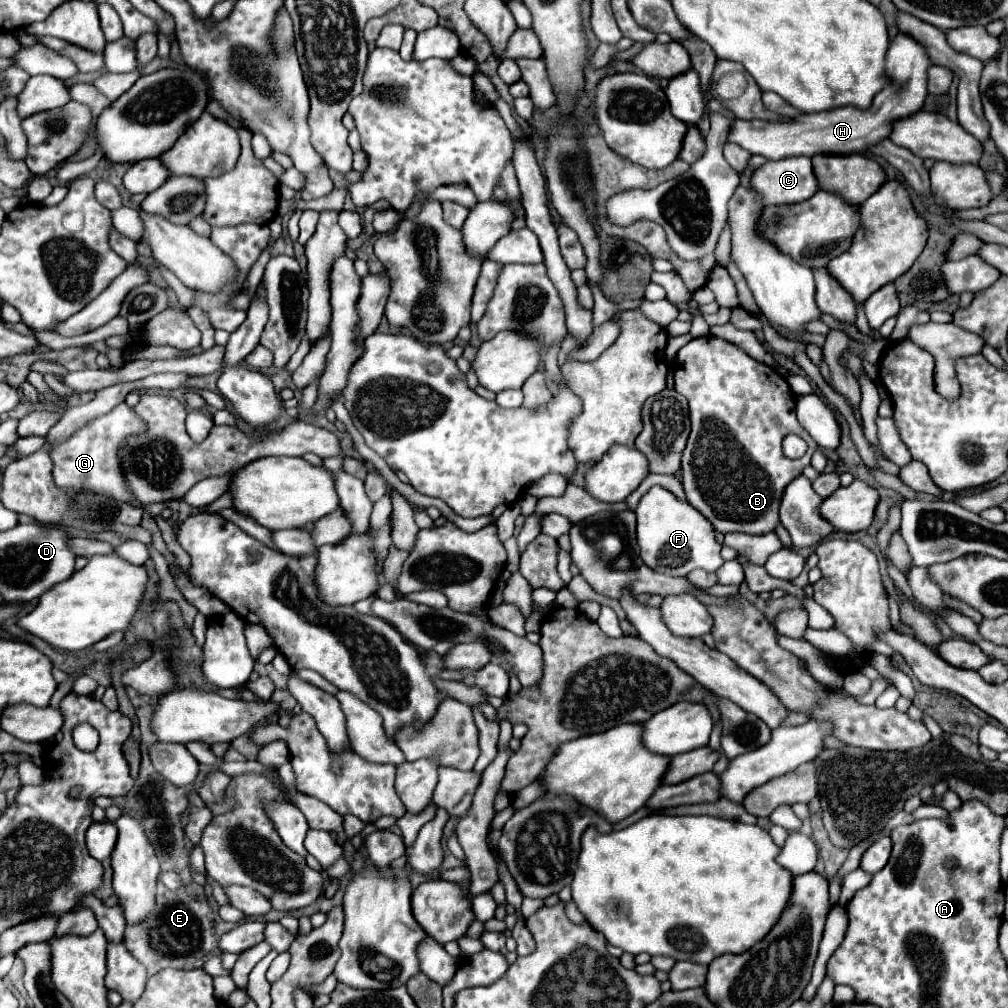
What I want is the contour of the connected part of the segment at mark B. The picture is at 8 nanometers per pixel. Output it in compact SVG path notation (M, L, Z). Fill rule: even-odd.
M717 336L693 338L689 344L685 344L679 350L675 362L677 362L675 390L687 396L689 416L691 416L691 436L687 440L687 448L683 450L683 464L681 464L687 500L695 504L695 508L711 524L715 524L715 530L721 534L773 532L781 524L779 504L787 484L799 478L803 468L811 464L813 452L819 448L795 416L793 390L777 370L753 360L735 344ZM783 432L797 434L809 444L809 450L803 458L791 460L783 454L781 448Z

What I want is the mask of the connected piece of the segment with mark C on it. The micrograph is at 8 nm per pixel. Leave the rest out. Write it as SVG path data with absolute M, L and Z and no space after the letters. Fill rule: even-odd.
M783 158L783 160L769 160L759 170L753 172L751 188L755 188L763 204L797 204L809 200L817 190L819 184L813 174L811 158Z

